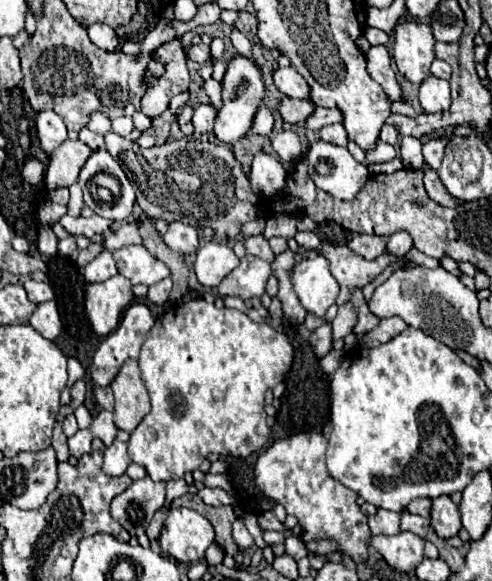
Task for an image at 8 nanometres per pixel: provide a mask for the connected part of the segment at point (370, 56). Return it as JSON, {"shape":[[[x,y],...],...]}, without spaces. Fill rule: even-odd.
{"shape":[[[382,45],[370,47],[370,51],[366,53],[366,59],[368,59],[368,75],[384,89],[388,99],[390,101],[402,101],[404,93],[396,81],[394,71],[390,69],[392,61],[390,61],[386,47],[382,47]]]}

